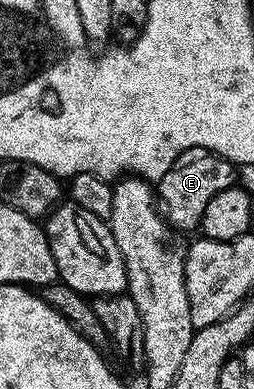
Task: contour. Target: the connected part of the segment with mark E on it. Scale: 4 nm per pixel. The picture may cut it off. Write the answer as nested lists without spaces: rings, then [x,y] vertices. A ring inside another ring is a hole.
[[[194,147],[186,150],[173,163],[170,171],[166,171],[166,175],[162,175],[162,179],[155,182],[154,196],[161,215],[177,231],[195,230],[206,211],[206,203],[210,203],[210,199],[214,199],[218,191],[226,191],[237,184],[236,173],[237,166],[208,149]]]

